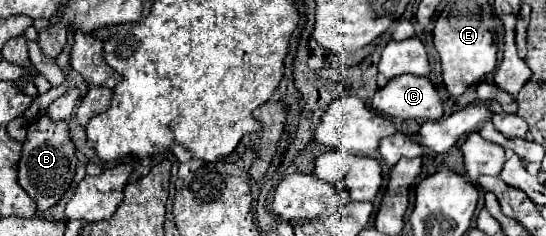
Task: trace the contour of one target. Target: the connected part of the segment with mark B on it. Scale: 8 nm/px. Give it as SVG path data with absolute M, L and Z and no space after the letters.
M46 116L28 124L26 134L28 136L26 136L26 142L22 144L22 156L18 162L18 184L36 202L36 210L44 212L52 208L72 184L74 168L76 168L74 144L68 134L68 124L64 120L54 122Z

